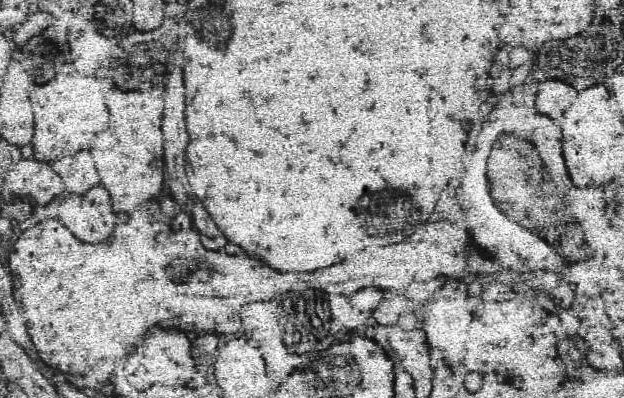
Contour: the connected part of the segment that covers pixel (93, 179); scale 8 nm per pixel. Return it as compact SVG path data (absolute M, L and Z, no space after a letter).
M87 151L59 159L57 163L53 163L53 169L57 169L57 175L61 177L61 181L65 181L65 191L69 193L85 193L89 187L99 183Z

